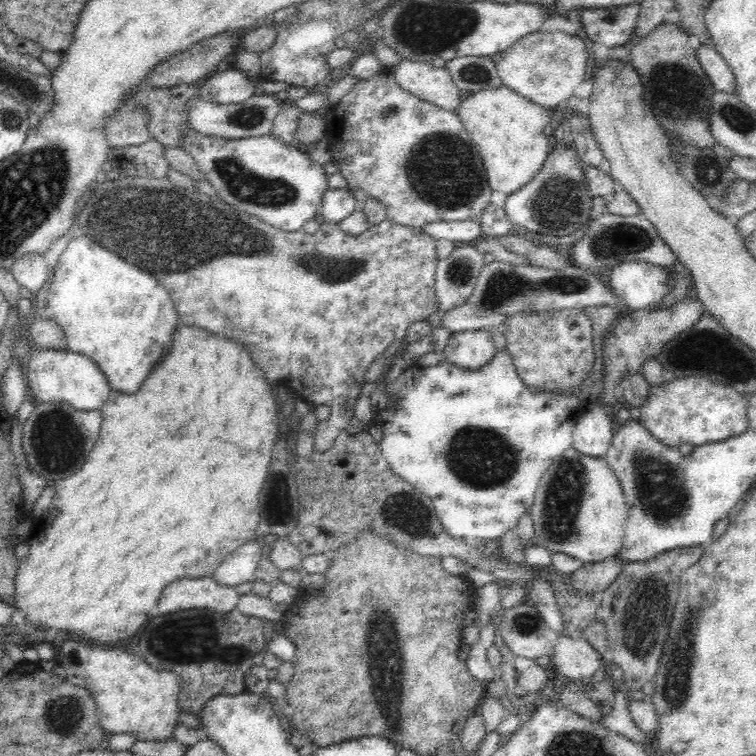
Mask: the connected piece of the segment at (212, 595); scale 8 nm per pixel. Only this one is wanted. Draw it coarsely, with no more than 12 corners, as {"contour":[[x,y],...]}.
{"contour":[[212,576],[185,577],[168,584],[158,614],[188,608],[231,612],[234,587]]}

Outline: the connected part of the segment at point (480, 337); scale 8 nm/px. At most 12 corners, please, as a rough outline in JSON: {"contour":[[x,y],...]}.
{"contour":[[490,329],[449,336],[445,360],[476,369],[496,346]]}

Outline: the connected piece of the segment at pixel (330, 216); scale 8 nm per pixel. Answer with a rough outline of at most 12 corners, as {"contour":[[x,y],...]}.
{"contour":[[326,189],[323,221],[339,223],[359,209],[350,189]]}

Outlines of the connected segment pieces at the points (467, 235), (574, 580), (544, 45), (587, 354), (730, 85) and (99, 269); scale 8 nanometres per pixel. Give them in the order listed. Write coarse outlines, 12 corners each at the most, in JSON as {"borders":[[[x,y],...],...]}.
{"borders":[[[476,220],[424,224],[434,240],[468,243],[482,239]],[[618,557],[584,563],[568,579],[580,592],[600,592],[622,573]],[[532,32],[501,52],[504,87],[560,110],[585,79],[585,40]],[[582,309],[501,326],[530,388],[572,392],[594,364]],[[713,45],[696,56],[715,91],[735,92],[732,69]],[[88,236],[67,243],[46,314],[112,391],[168,352],[166,288]]]}

